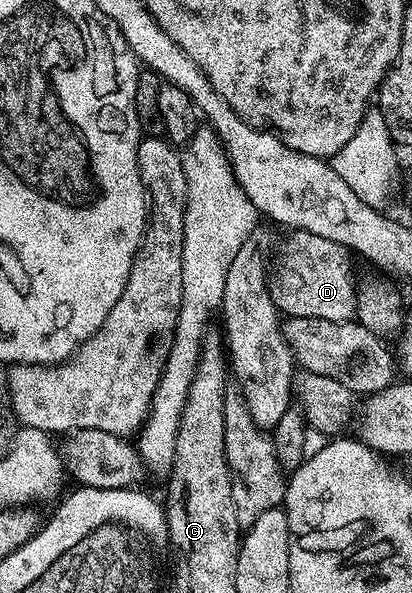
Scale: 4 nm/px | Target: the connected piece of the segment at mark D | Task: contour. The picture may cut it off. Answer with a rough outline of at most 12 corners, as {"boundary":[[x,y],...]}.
{"boundary":[[287,236],[268,276],[286,318],[353,321],[348,249]]}

